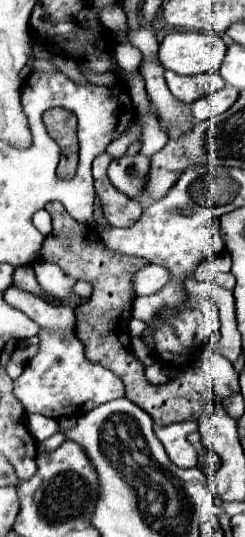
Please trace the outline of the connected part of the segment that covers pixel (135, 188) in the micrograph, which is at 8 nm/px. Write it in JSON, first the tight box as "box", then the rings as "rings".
{"box":[109,154,151,200],"rings":[[[125,154],[109,164],[109,180],[119,192],[137,200],[141,192],[145,190],[145,182],[149,176],[149,164],[151,164],[149,156]]]}

